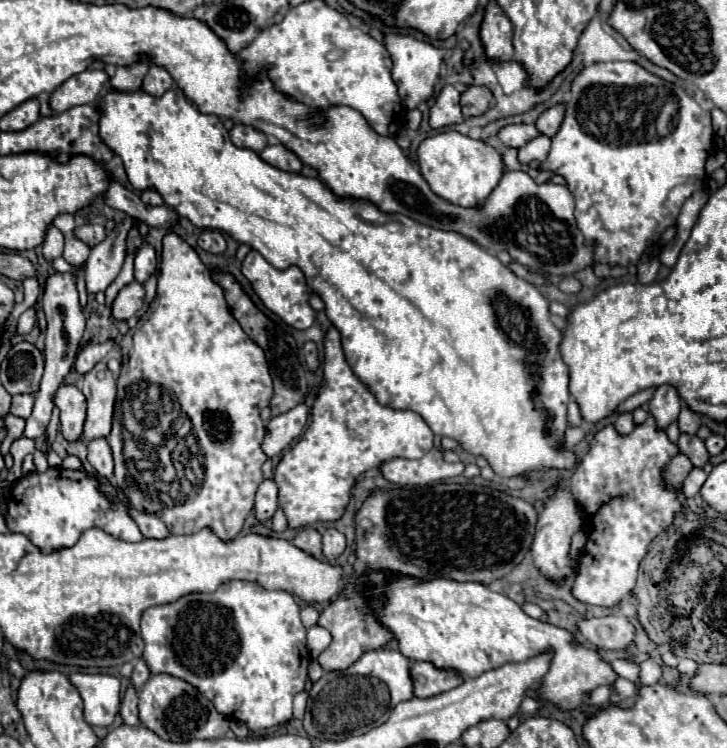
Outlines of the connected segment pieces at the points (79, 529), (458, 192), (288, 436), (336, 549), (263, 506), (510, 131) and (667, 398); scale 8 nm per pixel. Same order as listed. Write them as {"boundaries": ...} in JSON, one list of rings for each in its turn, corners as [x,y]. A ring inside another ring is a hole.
{"boundaries":[[[[49,467],[45,473],[39,473],[33,483],[33,489],[31,489],[31,473],[13,483],[11,493],[7,497],[5,521],[9,531],[27,535],[43,553],[71,547],[79,539],[79,535],[91,527],[99,527],[121,541],[143,539],[139,527],[129,517],[125,503],[109,501],[97,489],[95,481],[87,479],[79,471],[67,471],[63,467]],[[31,533],[35,537],[31,537]]],[[[445,131],[441,135],[425,139],[419,145],[417,155],[421,175],[429,183],[431,191],[449,203],[457,203],[459,207],[481,207],[481,203],[485,203],[505,173],[501,153],[495,147],[487,145],[485,141],[475,141],[457,131]]],[[[299,403],[291,411],[273,417],[267,425],[267,435],[261,445],[265,455],[267,457],[279,455],[293,439],[297,439],[305,429],[307,415],[309,415],[309,407],[305,403]]],[[[327,529],[323,533],[323,555],[327,561],[335,561],[345,549],[345,535],[337,529]]],[[[263,479],[255,495],[255,513],[259,521],[267,521],[273,517],[277,509],[277,495],[279,495],[277,483],[273,483],[273,479]]],[[[507,125],[497,133],[497,139],[501,141],[501,145],[505,149],[507,147],[521,149],[525,143],[529,143],[537,135],[539,135],[539,131],[535,129],[535,125]]],[[[661,385],[657,387],[653,399],[649,401],[649,413],[655,417],[661,429],[667,429],[671,421],[677,419],[681,411],[681,397],[675,385]]]]}

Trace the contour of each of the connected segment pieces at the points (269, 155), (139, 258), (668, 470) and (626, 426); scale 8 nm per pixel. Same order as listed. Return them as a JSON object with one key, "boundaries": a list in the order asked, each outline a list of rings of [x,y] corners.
{"boundaries":[[[[277,143],[277,145],[267,145],[265,151],[261,151],[259,155],[261,155],[261,159],[265,159],[269,165],[273,165],[273,167],[277,167],[277,169],[283,169],[283,171],[299,173],[301,167],[303,167],[301,159],[299,159],[293,151],[289,151],[285,145],[281,145],[281,143]]],[[[143,243],[135,255],[135,281],[145,283],[157,271],[157,253],[155,247]]],[[[679,453],[671,459],[671,463],[663,469],[663,475],[665,475],[665,481],[671,485],[671,487],[681,487],[685,477],[691,473],[693,469],[693,463],[689,461],[687,455]]],[[[619,413],[619,415],[617,415],[617,419],[615,419],[615,429],[617,429],[621,435],[631,433],[633,427],[635,427],[635,423],[633,423],[633,415],[631,415],[631,413]]]]}

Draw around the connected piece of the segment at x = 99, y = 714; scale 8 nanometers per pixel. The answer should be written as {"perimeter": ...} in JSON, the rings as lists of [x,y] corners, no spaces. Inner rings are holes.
{"perimeter":[[[73,673],[69,679],[81,693],[85,721],[97,727],[111,725],[121,705],[120,680],[101,673]]]}

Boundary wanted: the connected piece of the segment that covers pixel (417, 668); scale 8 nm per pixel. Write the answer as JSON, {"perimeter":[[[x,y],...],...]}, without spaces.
{"perimeter":[[[415,661],[411,665],[411,679],[417,697],[433,697],[463,683],[455,669],[439,669],[429,661]]]}

